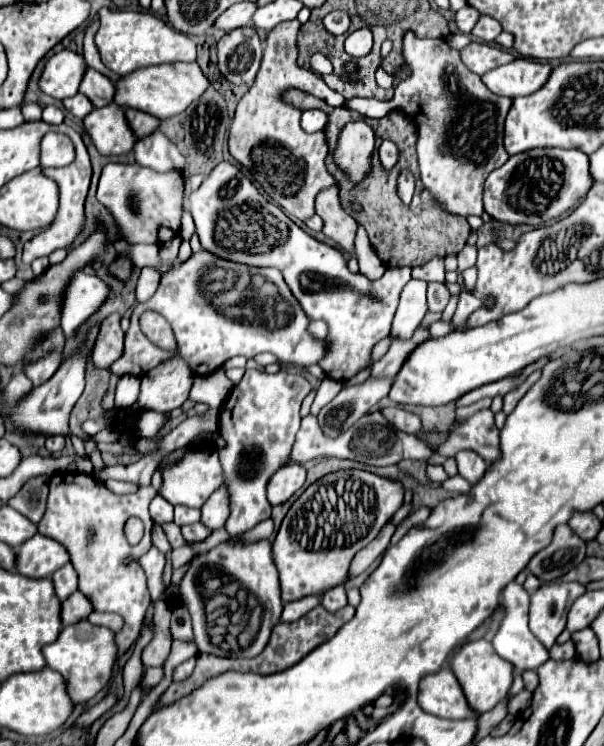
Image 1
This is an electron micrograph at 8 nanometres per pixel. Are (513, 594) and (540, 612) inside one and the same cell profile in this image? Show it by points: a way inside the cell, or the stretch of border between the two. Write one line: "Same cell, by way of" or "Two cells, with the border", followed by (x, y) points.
Two cells, with the border (530, 595), (529, 628), (537, 637), (537, 640), (549, 651)

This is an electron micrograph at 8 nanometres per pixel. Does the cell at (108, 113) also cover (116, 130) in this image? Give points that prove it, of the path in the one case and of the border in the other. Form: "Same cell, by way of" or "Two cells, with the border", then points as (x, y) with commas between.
Same cell, by way of (114, 122)

